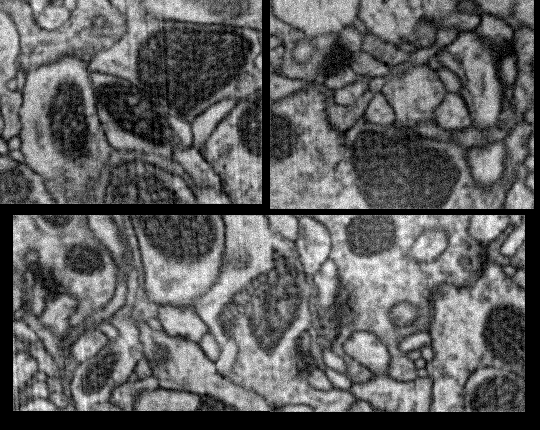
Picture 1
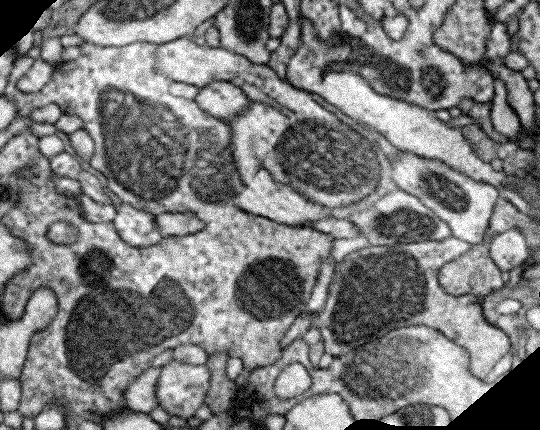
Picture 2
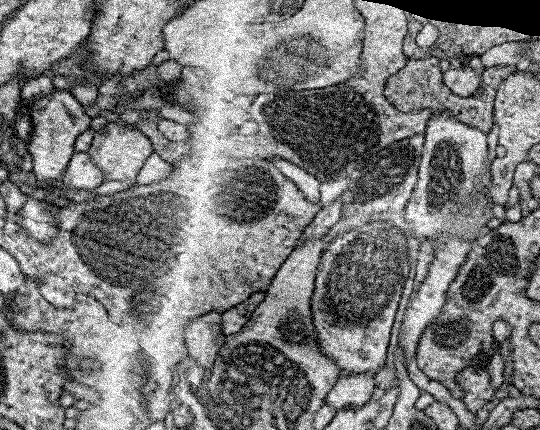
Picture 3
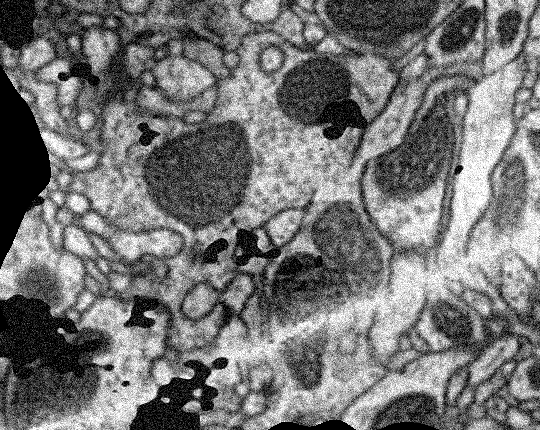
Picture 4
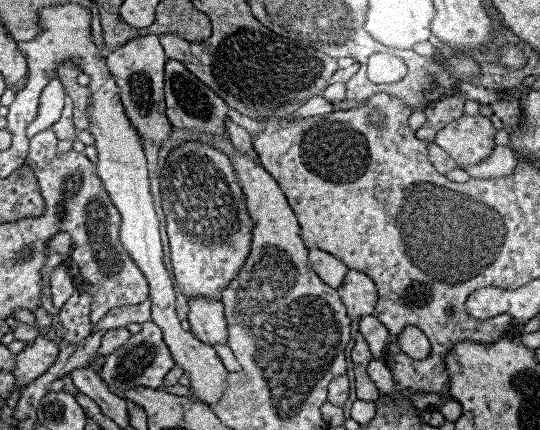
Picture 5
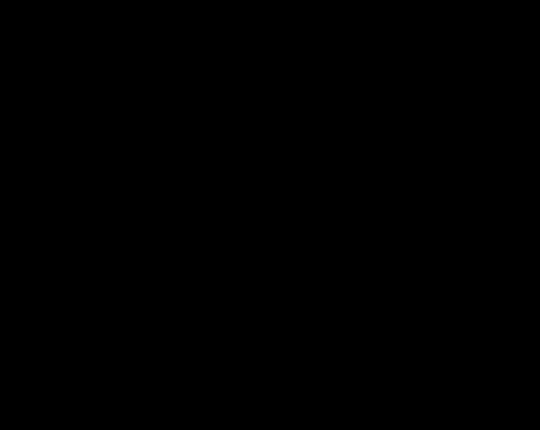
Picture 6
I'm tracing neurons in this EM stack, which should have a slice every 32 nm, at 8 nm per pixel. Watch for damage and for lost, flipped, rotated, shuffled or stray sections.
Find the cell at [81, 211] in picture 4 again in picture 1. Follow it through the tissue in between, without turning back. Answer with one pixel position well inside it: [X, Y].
[520, 202]

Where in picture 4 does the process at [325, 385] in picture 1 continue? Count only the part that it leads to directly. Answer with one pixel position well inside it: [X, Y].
[255, 403]

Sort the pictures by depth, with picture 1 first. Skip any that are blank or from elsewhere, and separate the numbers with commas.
1, 3, 2, 5, 4

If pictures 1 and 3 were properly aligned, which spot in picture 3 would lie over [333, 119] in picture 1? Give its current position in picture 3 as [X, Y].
[188, 155]

